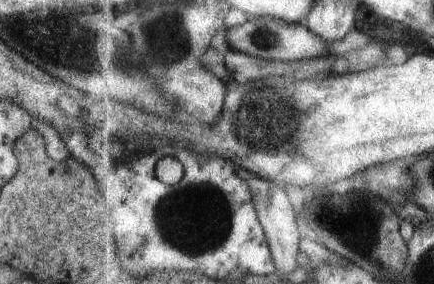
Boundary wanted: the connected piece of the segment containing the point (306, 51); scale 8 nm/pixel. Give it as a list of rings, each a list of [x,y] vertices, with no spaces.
[[[249,16],[244,24],[230,27],[226,31],[226,43],[230,50],[241,51],[261,59],[284,62],[325,57],[329,55],[325,46],[326,42],[323,37],[315,35],[315,31],[304,21],[289,23],[285,19],[271,16]]]

